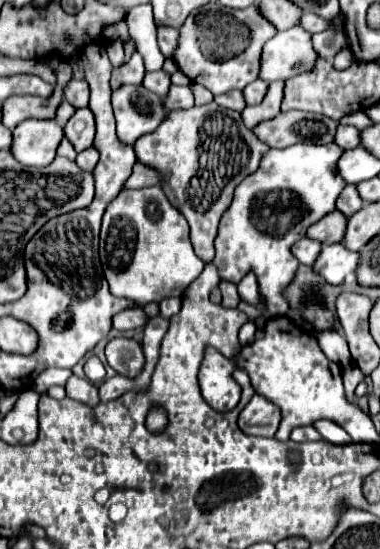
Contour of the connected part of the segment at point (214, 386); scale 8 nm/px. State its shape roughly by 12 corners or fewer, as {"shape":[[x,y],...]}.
{"shape":[[215,349],[205,353],[199,385],[217,411],[231,411],[241,387],[231,377],[235,363]]}

